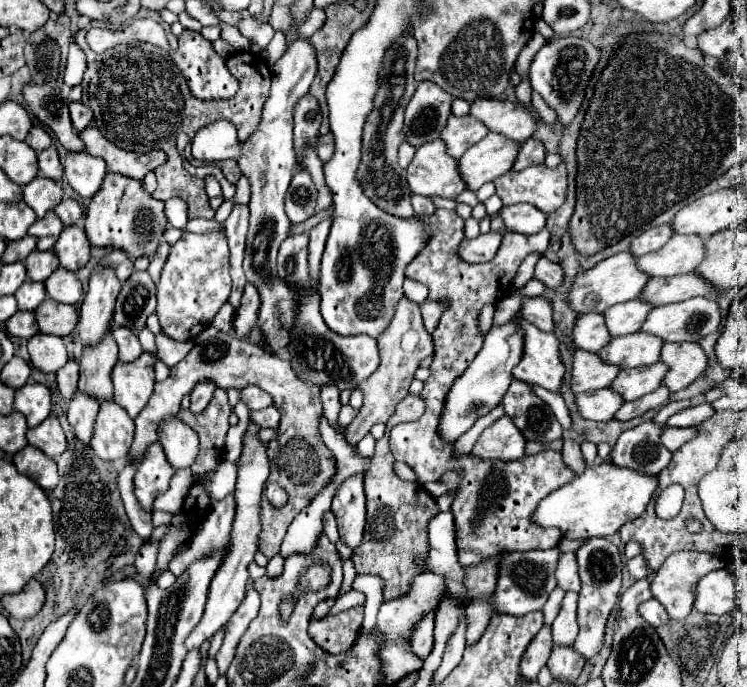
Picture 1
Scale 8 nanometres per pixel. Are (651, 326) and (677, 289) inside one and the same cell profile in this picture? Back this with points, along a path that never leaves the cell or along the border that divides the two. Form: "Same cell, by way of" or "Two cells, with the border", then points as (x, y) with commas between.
Two cells, with the border (653, 308), (660, 307), (661, 305), (668, 305), (671, 303), (679, 303), (679, 301), (686, 301), (687, 299), (692, 299), (693, 297), (711, 296)

